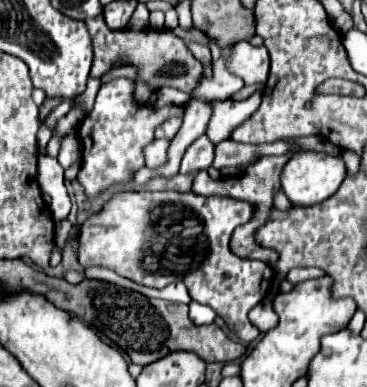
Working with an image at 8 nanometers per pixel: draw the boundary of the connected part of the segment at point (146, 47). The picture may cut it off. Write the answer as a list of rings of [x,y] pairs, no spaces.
[[[104,16],[96,18],[86,18],[84,20],[90,38],[92,38],[92,48],[94,48],[94,62],[92,62],[92,78],[100,78],[106,72],[112,70],[116,64],[130,64],[138,68],[138,74],[134,78],[134,84],[146,82],[154,90],[160,90],[162,86],[172,86],[182,92],[190,92],[196,84],[198,78],[202,76],[202,64],[194,58],[194,54],[188,50],[182,38],[174,36],[172,30],[154,30],[154,28],[144,28],[144,30],[110,30],[106,26]]]

